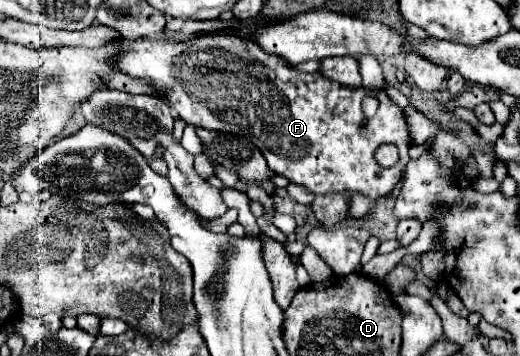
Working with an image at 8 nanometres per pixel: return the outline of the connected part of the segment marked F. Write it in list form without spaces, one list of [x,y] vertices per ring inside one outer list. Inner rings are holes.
[[[240,27],[206,33],[190,43],[170,43],[162,37],[144,37],[134,41],[134,45],[116,59],[116,65],[124,75],[148,79],[152,89],[164,89],[170,107],[176,109],[178,117],[182,117],[186,123],[214,131],[242,133],[246,139],[252,139],[274,173],[306,187],[314,195],[338,193],[348,203],[354,195],[364,195],[372,203],[388,197],[400,185],[400,175],[410,161],[408,149],[412,141],[406,119],[402,117],[402,109],[388,99],[386,91],[370,91],[364,87],[352,89],[326,79],[320,73],[300,73],[284,63],[284,59],[278,59],[278,55],[268,55],[258,43],[236,35],[238,29]],[[368,95],[380,101],[378,111],[372,119],[364,119],[362,115],[362,99]],[[382,143],[394,143],[400,147],[400,161],[394,167],[382,169],[374,159],[374,151]]]

